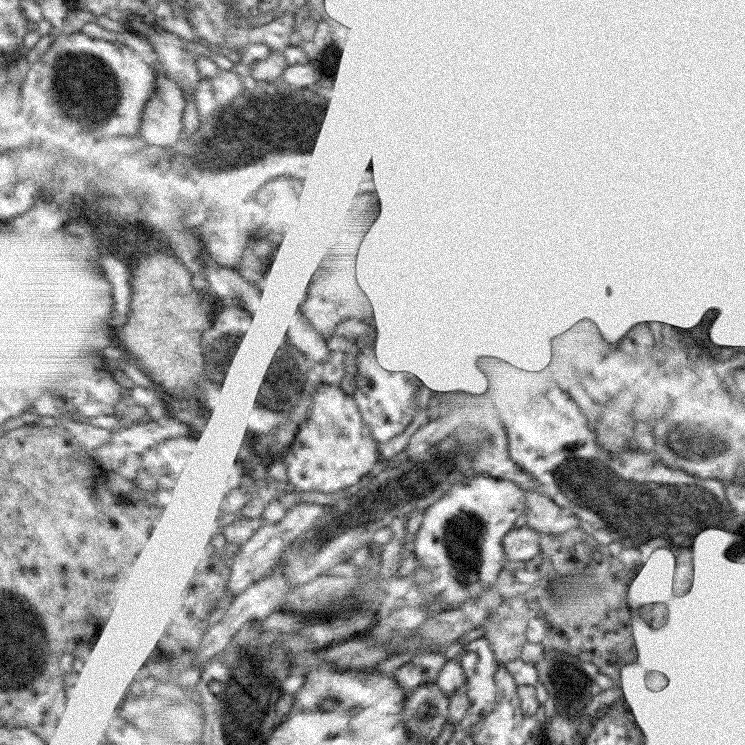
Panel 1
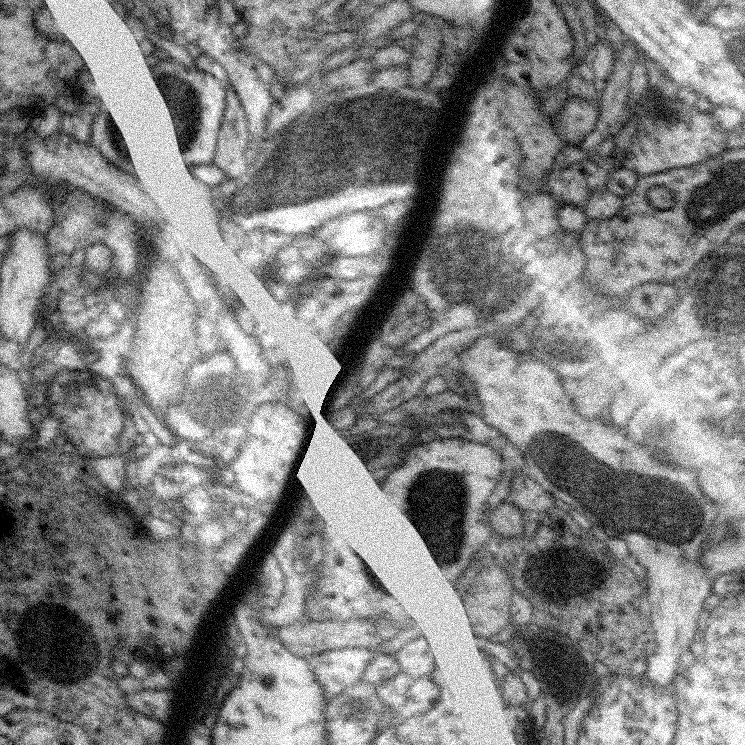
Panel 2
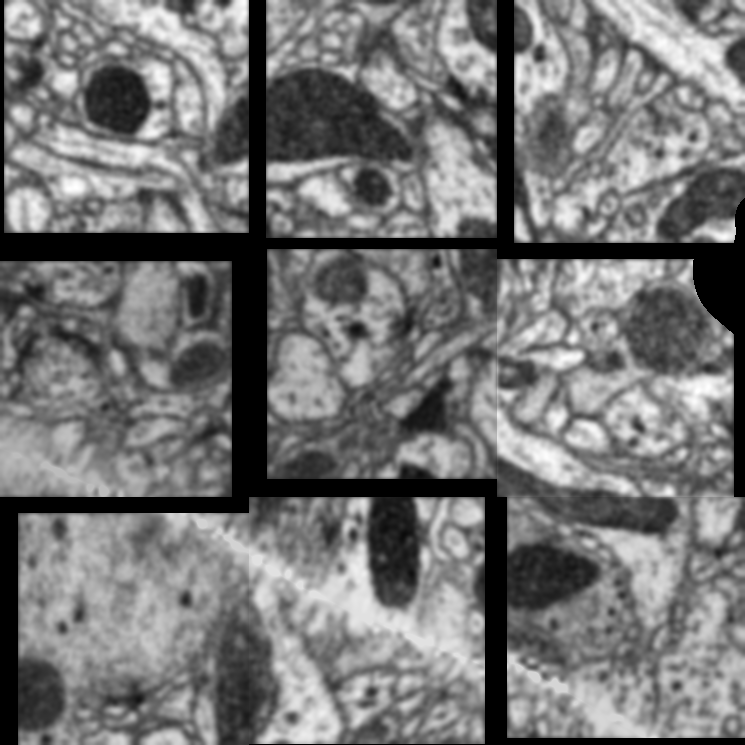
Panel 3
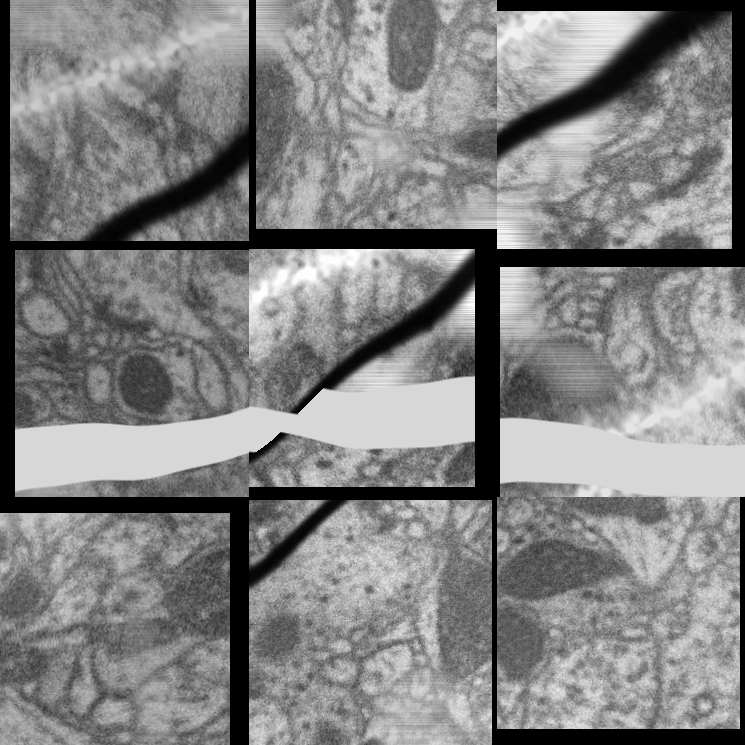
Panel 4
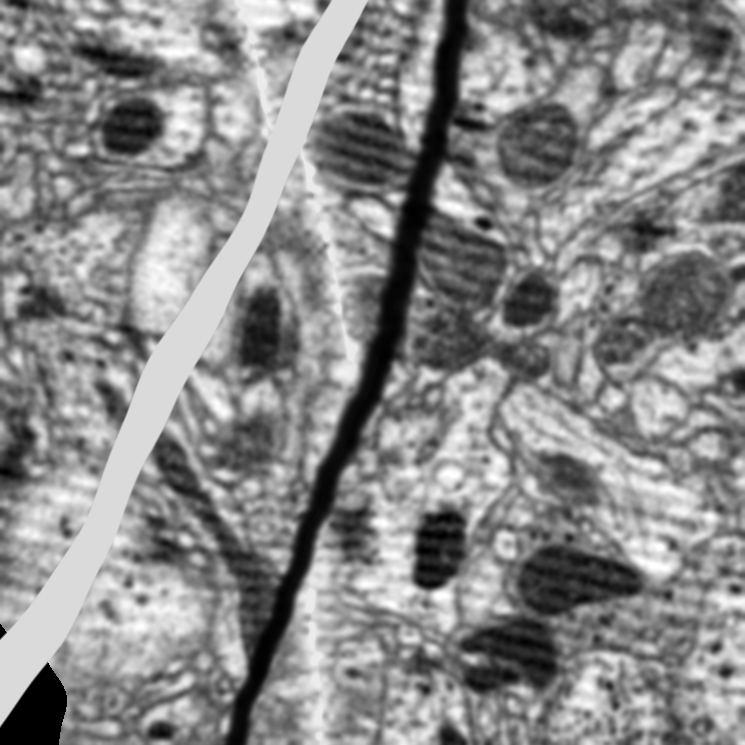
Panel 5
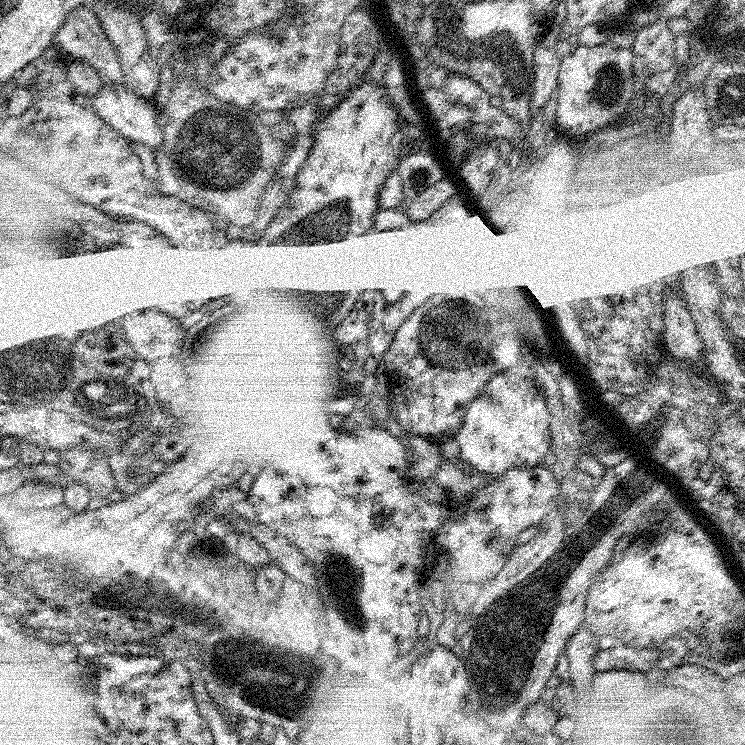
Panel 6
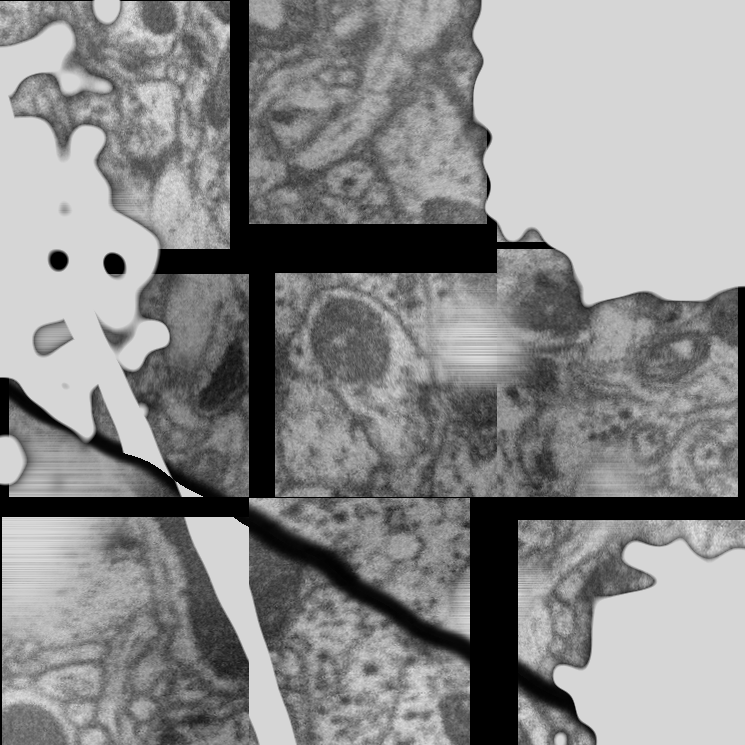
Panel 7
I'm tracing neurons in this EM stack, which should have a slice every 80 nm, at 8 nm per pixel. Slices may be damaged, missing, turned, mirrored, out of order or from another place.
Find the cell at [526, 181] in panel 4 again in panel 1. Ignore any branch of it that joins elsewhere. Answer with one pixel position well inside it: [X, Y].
[332, 448]

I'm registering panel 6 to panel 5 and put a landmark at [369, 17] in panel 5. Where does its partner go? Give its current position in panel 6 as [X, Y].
[431, 19]

